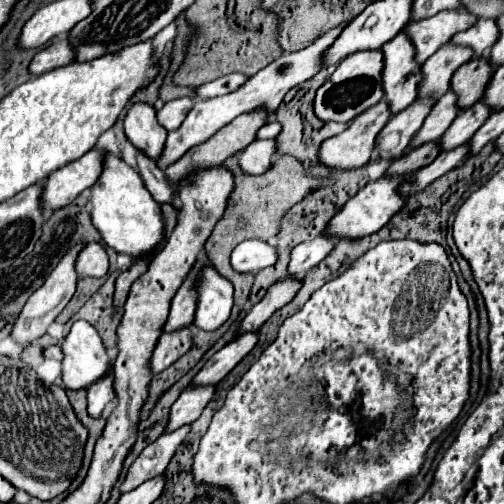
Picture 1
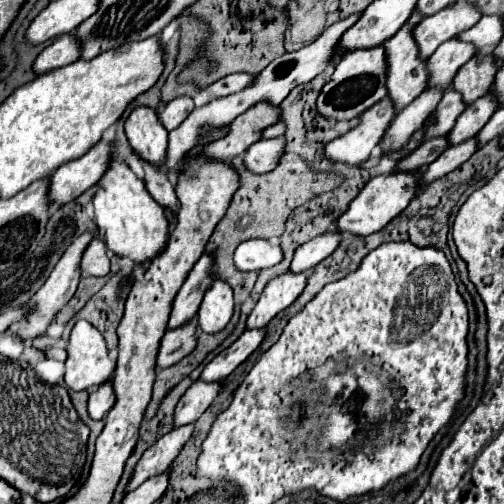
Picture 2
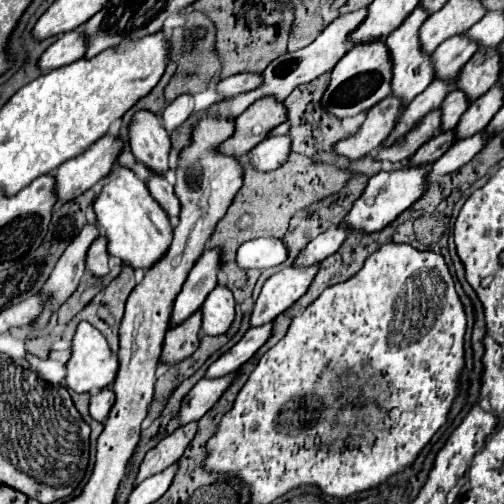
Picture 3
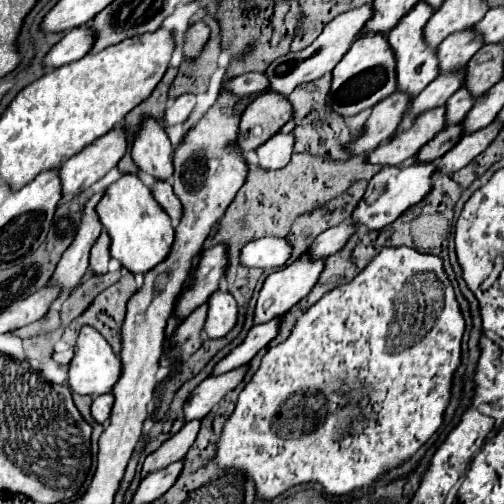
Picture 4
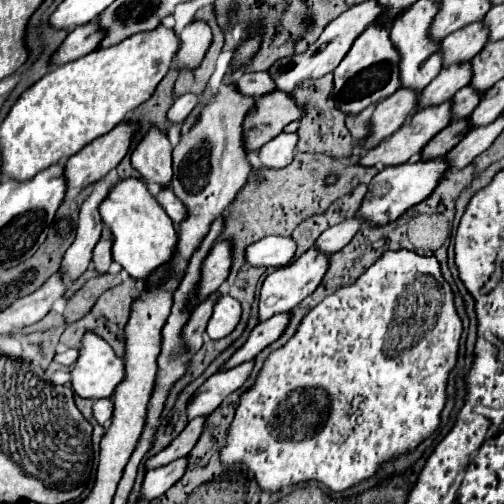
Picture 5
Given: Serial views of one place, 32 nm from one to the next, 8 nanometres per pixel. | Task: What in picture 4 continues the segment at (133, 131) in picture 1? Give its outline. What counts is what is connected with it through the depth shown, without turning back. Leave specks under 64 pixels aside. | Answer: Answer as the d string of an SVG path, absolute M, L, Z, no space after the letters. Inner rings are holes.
M146 120L134 136L132 160L154 180L172 176L172 144L158 120Z

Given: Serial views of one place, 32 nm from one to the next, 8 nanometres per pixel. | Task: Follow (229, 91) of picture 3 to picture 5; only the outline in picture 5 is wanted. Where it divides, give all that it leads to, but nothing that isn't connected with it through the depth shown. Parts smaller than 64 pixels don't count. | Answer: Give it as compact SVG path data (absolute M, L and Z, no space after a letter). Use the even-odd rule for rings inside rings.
M246 72L242 74L242 78L238 80L238 88L240 92L254 96L254 98L262 98L264 94L270 94L276 90L276 84L272 82L272 76L268 72L262 74L254 74L254 72Z

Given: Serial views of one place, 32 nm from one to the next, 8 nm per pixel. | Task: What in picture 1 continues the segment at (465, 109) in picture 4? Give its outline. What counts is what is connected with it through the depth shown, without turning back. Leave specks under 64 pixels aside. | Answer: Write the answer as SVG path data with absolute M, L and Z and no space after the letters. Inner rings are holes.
M446 92L438 102L436 108L432 108L432 112L428 114L428 118L424 120L420 132L416 132L416 136L410 142L410 148L422 146L430 140L438 140L452 124L452 120L460 114L460 106L458 106L458 96L454 92Z

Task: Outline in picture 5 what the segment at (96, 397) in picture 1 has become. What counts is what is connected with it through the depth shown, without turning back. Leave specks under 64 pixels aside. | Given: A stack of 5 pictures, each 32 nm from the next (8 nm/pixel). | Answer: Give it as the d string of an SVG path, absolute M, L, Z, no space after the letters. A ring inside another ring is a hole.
M96 400L96 402L94 402L94 418L96 418L98 424L102 424L104 428L110 424L112 412L114 412L114 402L112 402L112 400Z

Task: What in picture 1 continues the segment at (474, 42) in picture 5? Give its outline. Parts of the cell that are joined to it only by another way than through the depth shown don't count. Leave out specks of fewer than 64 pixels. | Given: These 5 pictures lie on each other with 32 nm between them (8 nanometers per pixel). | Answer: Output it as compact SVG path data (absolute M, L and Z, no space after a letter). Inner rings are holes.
M444 44L440 46L422 66L424 80L420 84L418 96L436 96L440 98L450 88L452 74L472 58L472 48L462 44Z

